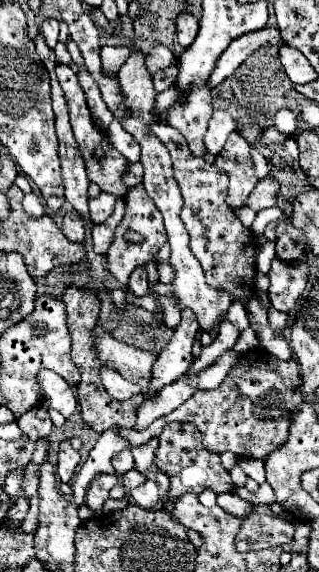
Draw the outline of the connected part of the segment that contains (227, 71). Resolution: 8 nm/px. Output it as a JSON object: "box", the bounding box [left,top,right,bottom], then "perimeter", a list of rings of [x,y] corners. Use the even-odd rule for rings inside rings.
{"box":[210,27,284,89],"perimeter":[[[266,27],[264,31],[254,31],[254,33],[246,33],[242,37],[236,37],[228,45],[228,49],[222,53],[222,57],[218,59],[218,65],[214,67],[214,73],[210,75],[210,89],[218,87],[226,77],[230,77],[234,73],[234,69],[248,55],[252,55],[256,49],[268,47],[268,45],[272,45],[272,47],[284,45],[276,27]]]}

